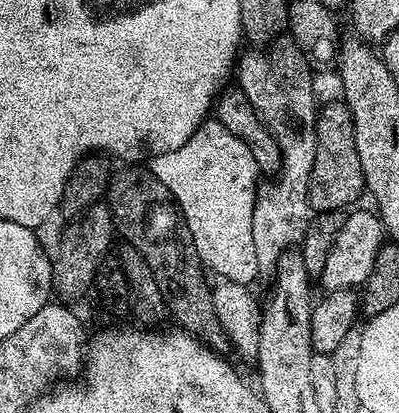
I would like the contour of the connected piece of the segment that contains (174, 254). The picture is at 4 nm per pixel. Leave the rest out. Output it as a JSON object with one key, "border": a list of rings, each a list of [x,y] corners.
{"border":[[[135,166],[113,184],[112,207],[123,228],[121,237],[133,244],[150,266],[151,283],[158,286],[167,315],[171,319],[173,316],[176,319],[173,321],[179,327],[214,351],[227,353],[230,345],[227,334],[219,324],[218,315],[215,314],[213,289],[204,277],[206,269],[200,262],[194,238],[190,238],[190,230],[170,190],[166,190],[166,186],[162,186],[162,182],[158,182],[156,175],[147,167]]]}

